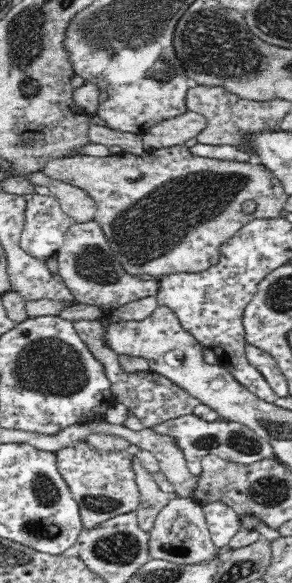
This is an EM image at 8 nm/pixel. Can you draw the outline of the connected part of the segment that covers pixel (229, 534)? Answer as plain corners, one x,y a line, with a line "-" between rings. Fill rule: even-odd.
210,501
201,507
210,529
213,544
218,550
228,546
241,527
241,517
230,505
224,504
222,501

